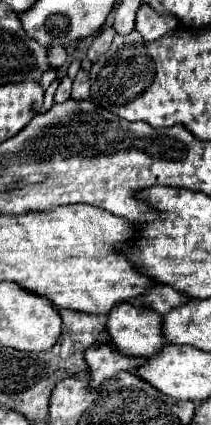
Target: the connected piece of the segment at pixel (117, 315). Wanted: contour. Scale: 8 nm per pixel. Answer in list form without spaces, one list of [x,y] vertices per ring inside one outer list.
[[[119,303],[107,315],[107,333],[121,355],[151,357],[163,345],[161,315],[131,303]]]

